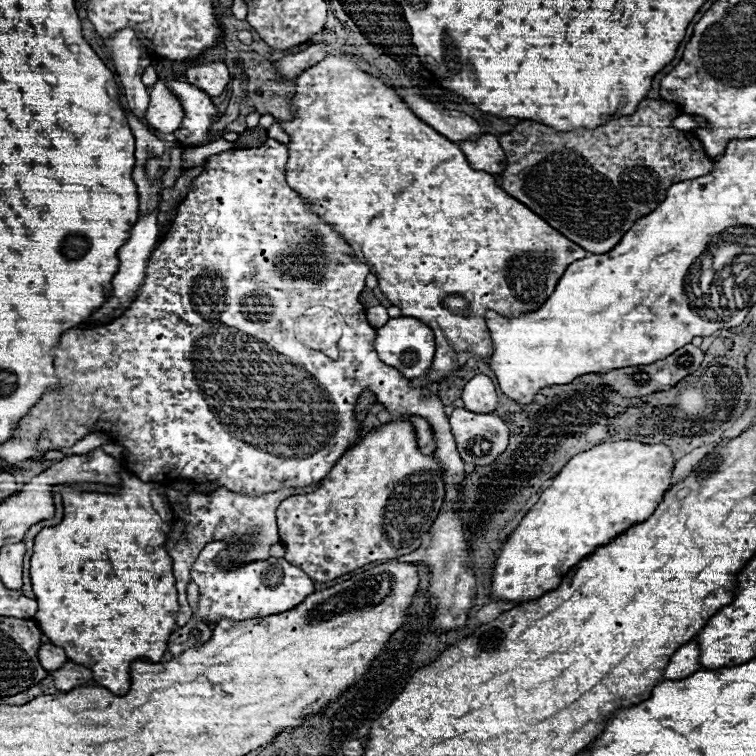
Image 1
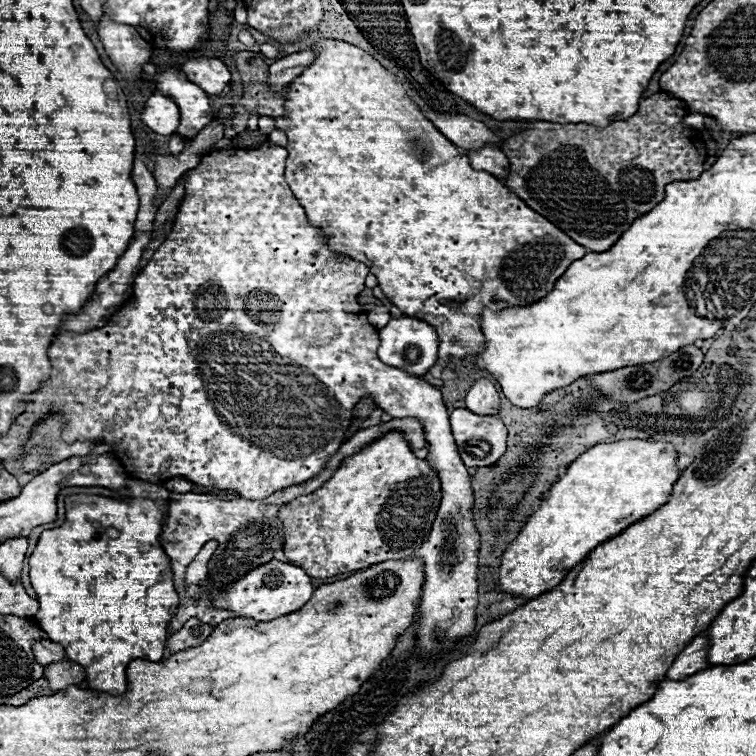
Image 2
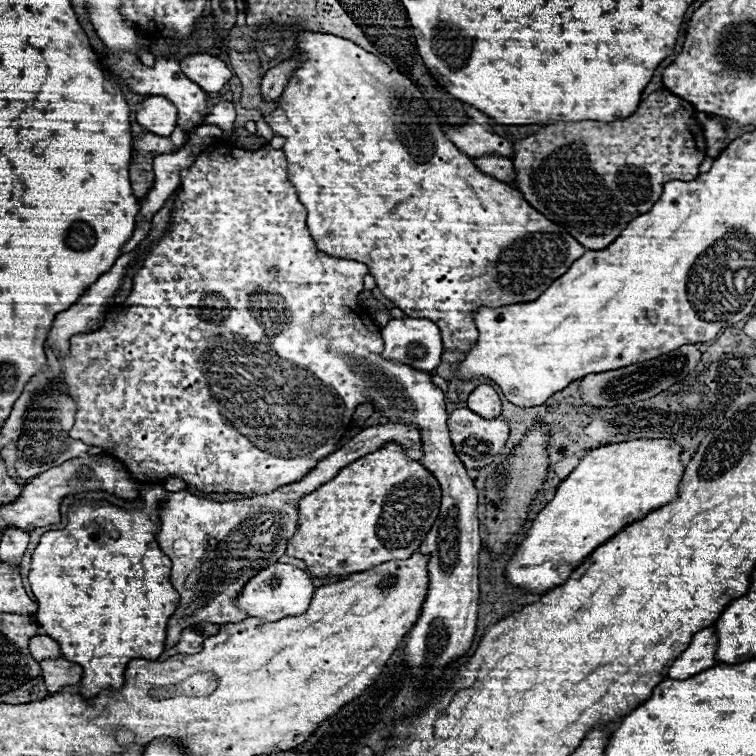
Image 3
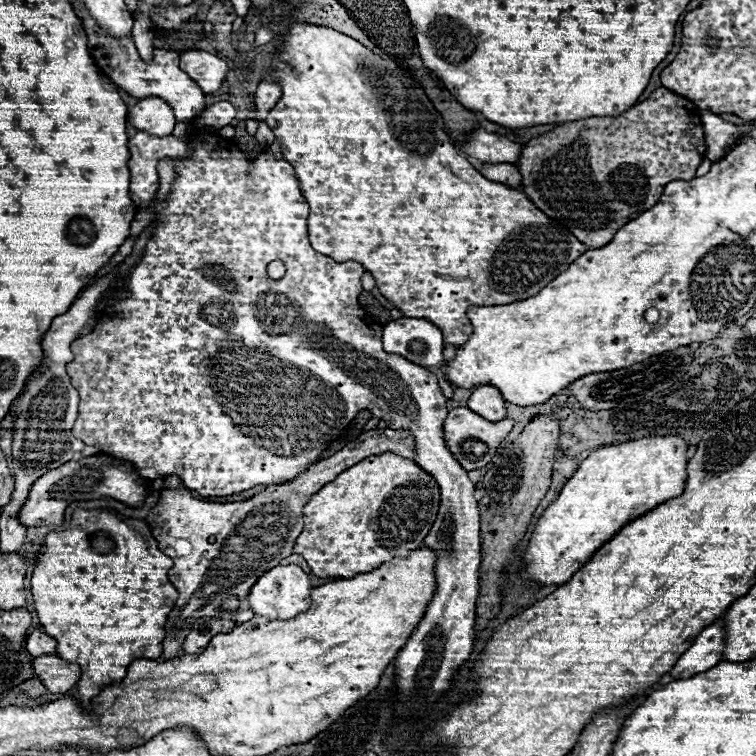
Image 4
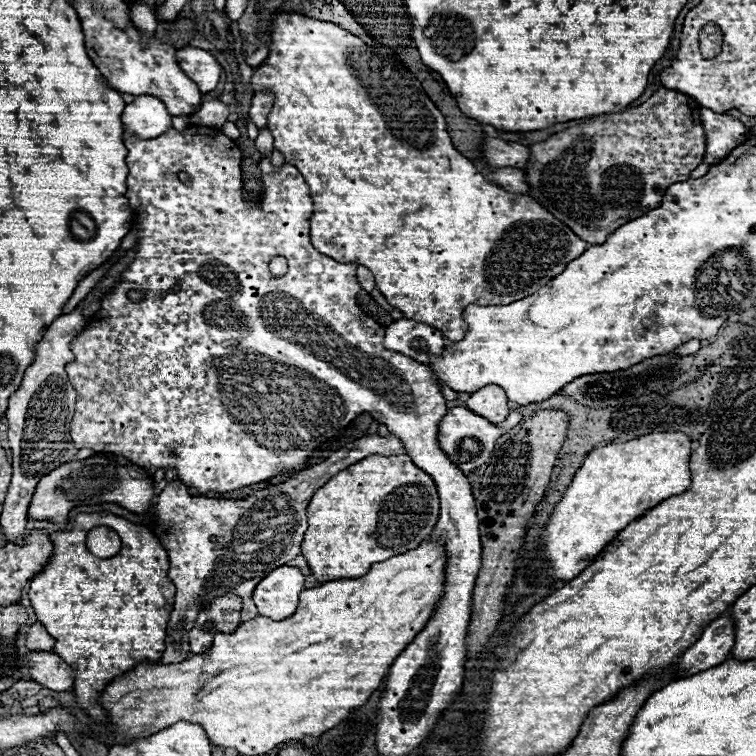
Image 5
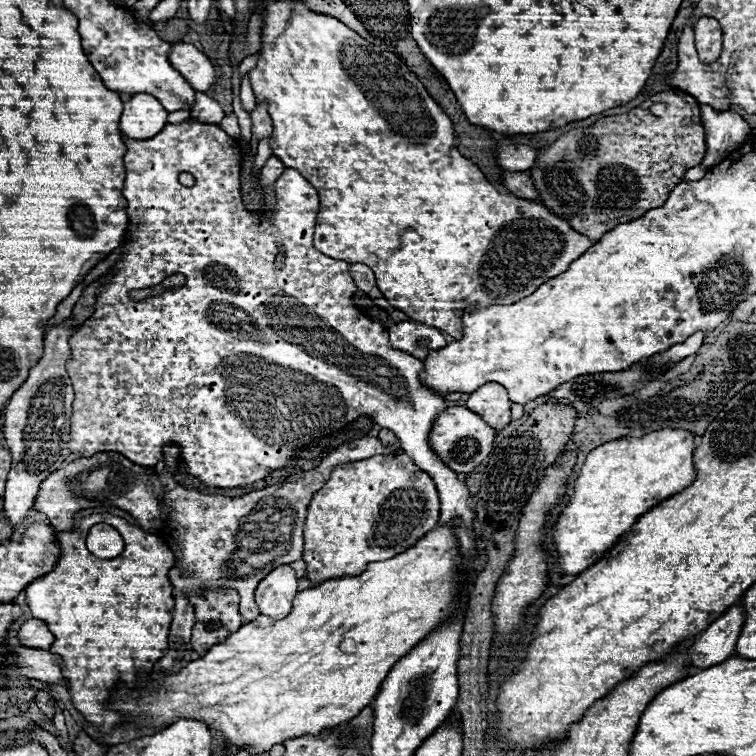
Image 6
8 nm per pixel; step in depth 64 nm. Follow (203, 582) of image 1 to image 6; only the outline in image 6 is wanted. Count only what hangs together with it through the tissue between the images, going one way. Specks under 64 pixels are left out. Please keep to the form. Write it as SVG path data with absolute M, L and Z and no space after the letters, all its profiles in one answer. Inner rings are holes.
M288 564L272 570L256 588L256 604L260 614L282 620L292 610L292 600L298 594L298 578Z

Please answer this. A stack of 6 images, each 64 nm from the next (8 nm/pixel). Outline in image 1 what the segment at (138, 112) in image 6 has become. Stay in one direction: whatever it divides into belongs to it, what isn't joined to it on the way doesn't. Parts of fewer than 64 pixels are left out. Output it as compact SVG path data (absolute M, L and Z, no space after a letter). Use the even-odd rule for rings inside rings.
M158 80L150 90L150 104L146 110L146 122L160 134L172 134L180 128L184 118L182 104L178 98L164 86L164 80Z

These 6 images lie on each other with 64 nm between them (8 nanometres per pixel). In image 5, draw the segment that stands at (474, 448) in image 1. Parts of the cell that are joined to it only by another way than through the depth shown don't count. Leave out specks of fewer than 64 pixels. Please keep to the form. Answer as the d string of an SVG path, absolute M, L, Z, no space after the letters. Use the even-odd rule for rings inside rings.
M456 406L456 408L450 408L450 410L446 412L446 416L442 418L442 424L438 426L438 442L440 442L440 448L444 450L444 454L446 454L464 474L468 474L468 472L476 470L478 466L482 466L482 464L490 458L490 454L492 454L492 450L494 450L494 446L496 446L496 440L498 440L506 430L514 428L514 426L520 422L520 418L522 418L520 412L514 408L514 410L510 410L510 416L508 416L500 426L492 426L486 418L474 414L472 410ZM466 440L476 440L476 442L480 444L480 452L478 452L478 454L470 454L470 452L466 450L466 444L464 444Z

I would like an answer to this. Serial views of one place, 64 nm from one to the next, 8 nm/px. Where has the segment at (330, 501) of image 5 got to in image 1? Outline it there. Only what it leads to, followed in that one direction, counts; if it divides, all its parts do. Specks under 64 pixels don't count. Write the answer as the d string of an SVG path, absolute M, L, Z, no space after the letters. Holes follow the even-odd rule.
M400 418L400 420L392 420L392 422L388 422L388 424L382 424L382 426L374 428L372 432L368 432L366 438L364 438L358 446L346 450L344 456L342 456L342 458L336 462L336 466L330 470L330 474L322 480L322 486L320 486L318 490L314 490L314 492L310 492L310 494L290 496L290 498L286 498L286 500L278 506L276 518L278 518L278 528L280 528L280 540L282 540L282 544L284 544L284 548L286 548L286 556L284 556L284 558L286 558L288 562L292 562L294 566L302 568L312 580L318 580L318 582L334 580L334 578L338 578L338 576L342 576L342 574L348 574L348 572L352 572L352 570L356 570L356 568L362 568L362 566L366 566L366 564L372 564L372 562L396 560L396 558L400 558L400 556L404 556L404 554L414 552L414 550L420 546L420 542L422 542L420 538L422 538L422 534L426 534L426 532L430 530L434 518L436 518L438 512L440 512L442 500L444 500L442 468L434 462L432 456L422 456L422 454L420 454L420 450L418 450L418 446L416 446L416 438L414 438L414 428L412 428L410 422L406 422L406 420L402 420L402 418Z

